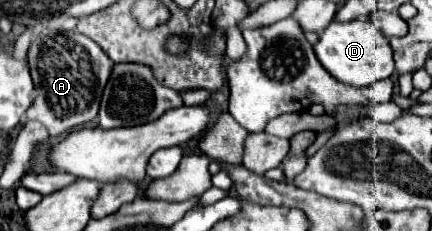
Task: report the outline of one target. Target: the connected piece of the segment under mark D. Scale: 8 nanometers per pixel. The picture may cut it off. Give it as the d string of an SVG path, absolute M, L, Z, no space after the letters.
M355 19L349 23L331 21L329 27L321 33L319 43L313 49L321 65L335 79L339 79L341 83L353 85L353 87L367 87L379 79L391 77L395 71L389 39L379 33L373 21L363 21L363 19Z

